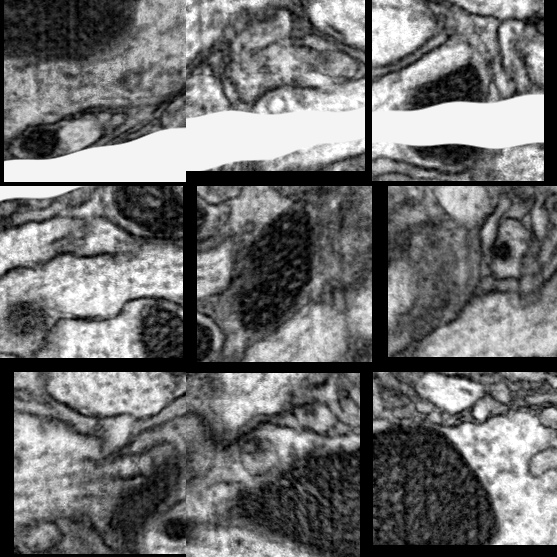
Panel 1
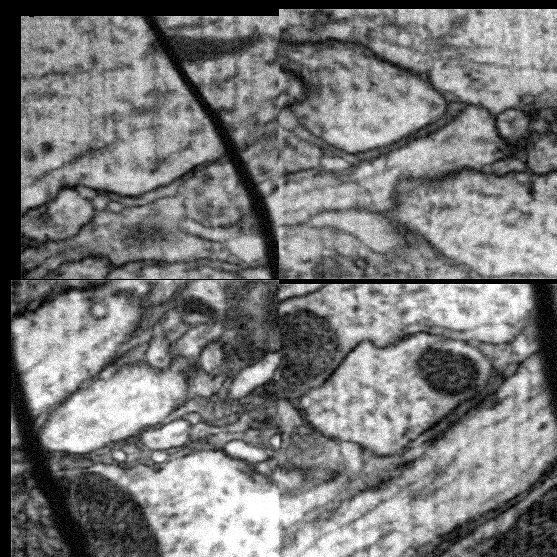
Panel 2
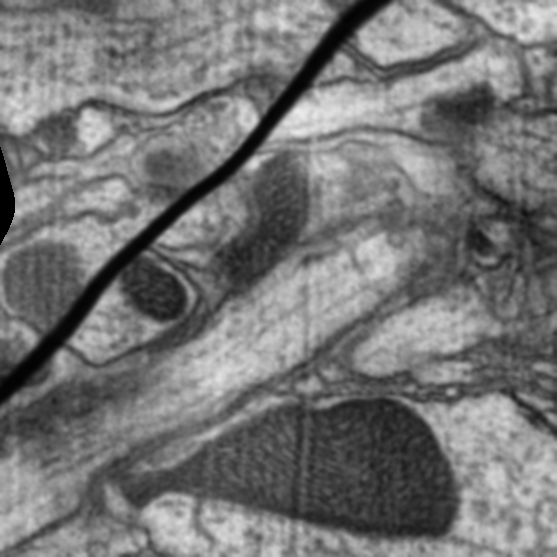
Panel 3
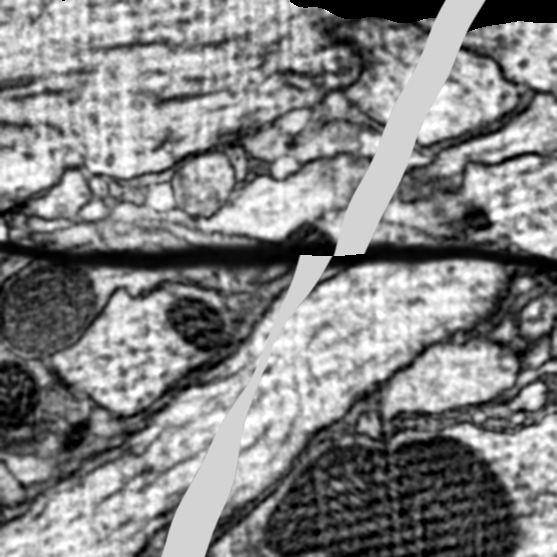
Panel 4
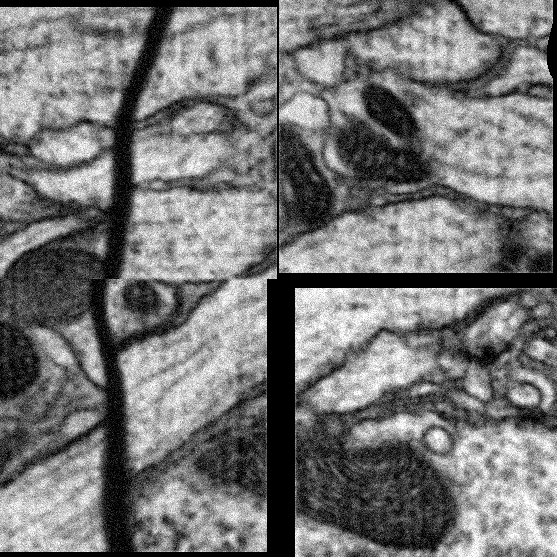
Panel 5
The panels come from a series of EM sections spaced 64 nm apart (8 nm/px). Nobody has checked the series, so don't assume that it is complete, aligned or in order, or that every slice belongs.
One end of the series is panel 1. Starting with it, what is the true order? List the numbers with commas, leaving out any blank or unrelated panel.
1, 3, 2, 4, 5

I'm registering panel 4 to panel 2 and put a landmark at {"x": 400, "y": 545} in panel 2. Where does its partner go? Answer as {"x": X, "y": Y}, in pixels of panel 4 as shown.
{"x": 142, "y": 509}

